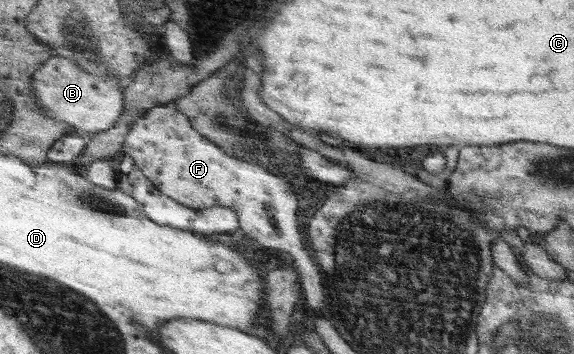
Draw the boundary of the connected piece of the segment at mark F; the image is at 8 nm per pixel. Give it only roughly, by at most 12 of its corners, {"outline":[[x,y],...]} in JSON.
{"outline":[[174,102],[122,147],[165,195],[231,206],[255,249],[291,253],[316,317],[321,265],[303,251],[291,183],[225,152]]}

